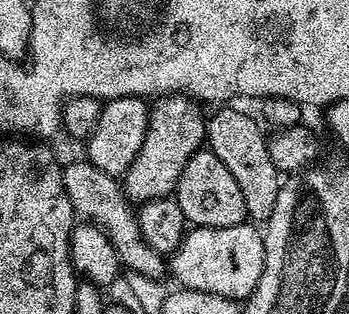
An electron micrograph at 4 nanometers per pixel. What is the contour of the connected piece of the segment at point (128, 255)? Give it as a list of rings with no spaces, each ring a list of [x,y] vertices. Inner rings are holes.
[[[81,160],[81,162],[71,163],[69,167],[66,165],[61,171],[61,179],[74,215],[86,223],[100,226],[105,231],[106,238],[115,248],[118,263],[126,271],[142,273],[143,276],[156,279],[162,277],[161,273],[163,275],[166,273],[167,266],[163,261],[163,256],[155,252],[151,244],[144,242],[141,238],[141,229],[137,226],[136,221],[130,215],[128,218],[125,214],[117,214],[121,210],[117,197],[122,197],[123,186],[114,175],[95,168],[95,164],[87,160]]]

